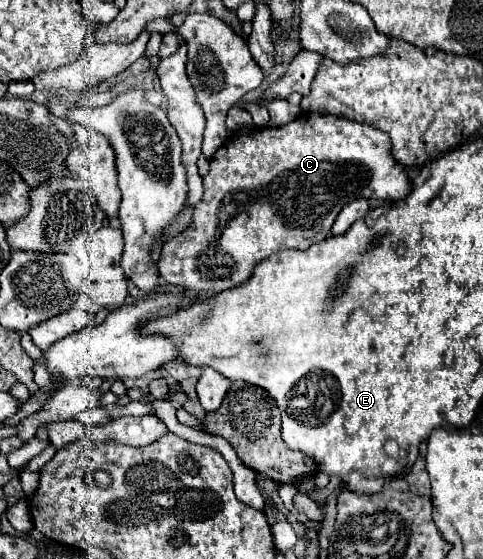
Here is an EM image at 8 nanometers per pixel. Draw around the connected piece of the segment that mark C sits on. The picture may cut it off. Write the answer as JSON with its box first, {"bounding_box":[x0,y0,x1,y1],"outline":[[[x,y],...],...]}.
{"bounding_box":[159,113,411,295],"outline":[[[303,113],[287,125],[229,139],[211,159],[211,171],[203,177],[203,185],[205,197],[201,205],[195,205],[193,225],[167,241],[159,269],[163,281],[205,295],[245,283],[253,267],[275,251],[287,247],[305,249],[311,243],[327,239],[339,211],[349,201],[401,201],[411,191],[409,175],[395,161],[387,133],[365,123],[325,113]]]}

